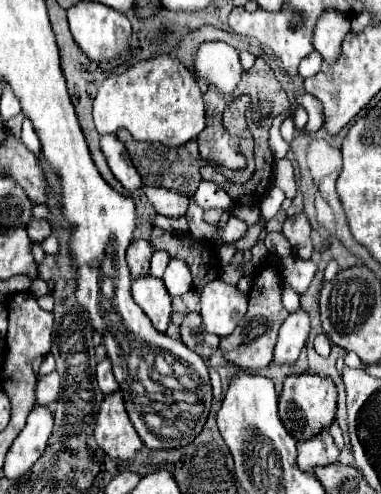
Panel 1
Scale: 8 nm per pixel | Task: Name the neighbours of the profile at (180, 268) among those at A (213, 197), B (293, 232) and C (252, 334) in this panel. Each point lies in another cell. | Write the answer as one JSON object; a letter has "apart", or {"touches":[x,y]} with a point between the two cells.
{"A":"apart","B":"apart","C":"apart"}

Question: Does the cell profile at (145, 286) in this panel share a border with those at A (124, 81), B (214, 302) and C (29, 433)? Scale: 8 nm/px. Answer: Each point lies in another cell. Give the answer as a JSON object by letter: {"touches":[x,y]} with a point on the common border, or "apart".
{"A":"apart","B":"apart","C":"apart"}

